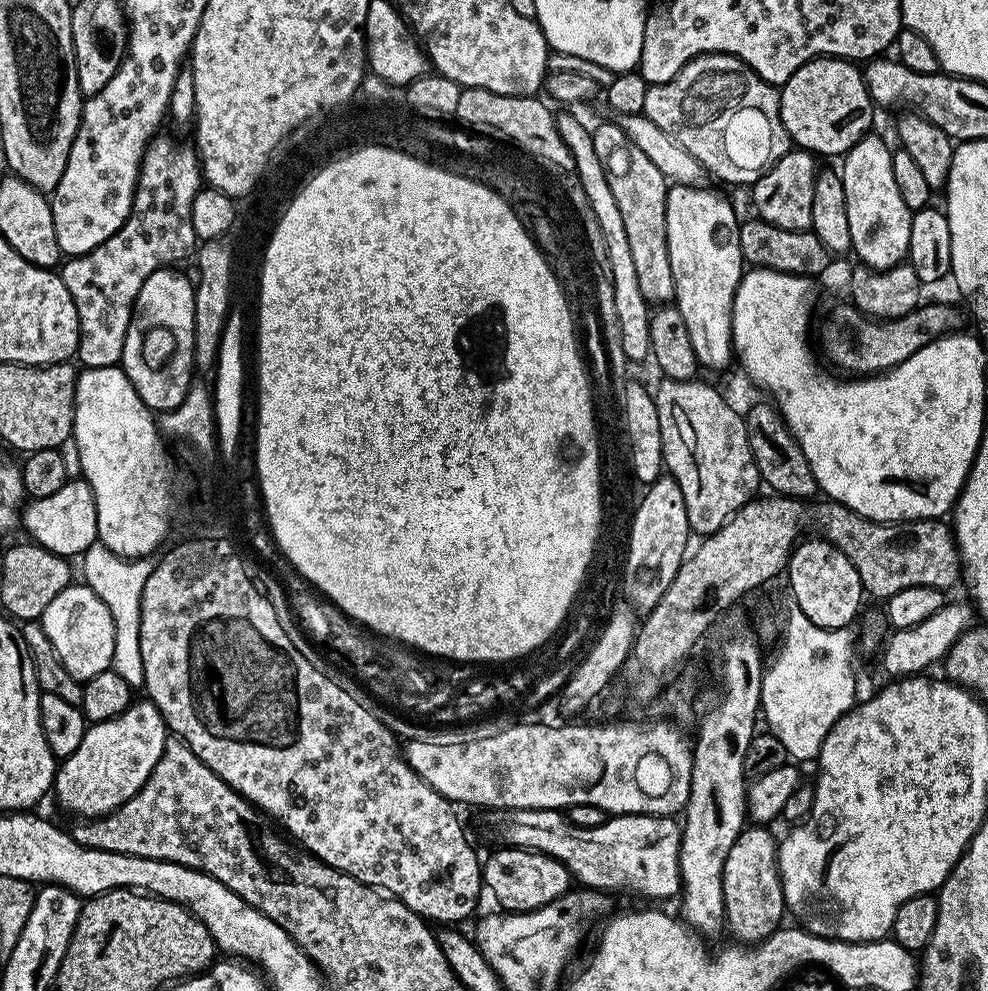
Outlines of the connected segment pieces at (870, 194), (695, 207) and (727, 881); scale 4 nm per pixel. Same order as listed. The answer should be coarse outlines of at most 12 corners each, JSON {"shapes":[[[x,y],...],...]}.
{"shapes":[[[867,134],[842,156],[851,251],[881,272],[905,263],[913,209],[893,149]],[[708,188],[666,198],[674,307],[697,365],[733,363],[741,221]],[[746,826],[722,866],[727,931],[755,946],[786,916],[778,840]]]}

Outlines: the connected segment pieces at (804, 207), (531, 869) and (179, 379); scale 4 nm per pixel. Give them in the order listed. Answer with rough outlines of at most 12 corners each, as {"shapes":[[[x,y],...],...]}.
{"shapes":[[[789,150],[751,185],[755,215],[809,231],[817,157]],[[501,847],[483,885],[507,912],[532,912],[572,886],[562,863]],[[175,267],[138,290],[120,364],[154,414],[194,383],[196,288]]]}

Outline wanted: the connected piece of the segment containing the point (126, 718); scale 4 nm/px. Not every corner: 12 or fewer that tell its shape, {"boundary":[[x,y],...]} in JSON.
{"boundary":[[151,700],[93,724],[54,796],[103,818],[142,790],[170,733]]}

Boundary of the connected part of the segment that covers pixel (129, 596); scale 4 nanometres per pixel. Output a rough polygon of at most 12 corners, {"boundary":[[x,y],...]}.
{"boundary":[[102,543],[83,583],[112,615],[111,669],[143,687],[142,590],[154,564]]}

